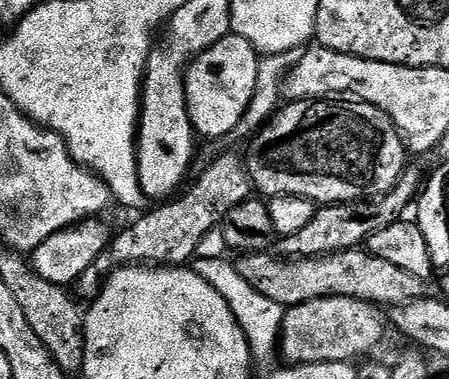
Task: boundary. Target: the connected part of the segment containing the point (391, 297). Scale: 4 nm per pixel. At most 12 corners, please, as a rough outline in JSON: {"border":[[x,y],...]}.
{"border":[[361,247],[296,263],[242,256],[239,275],[286,307],[360,297],[400,307],[430,282]]}

